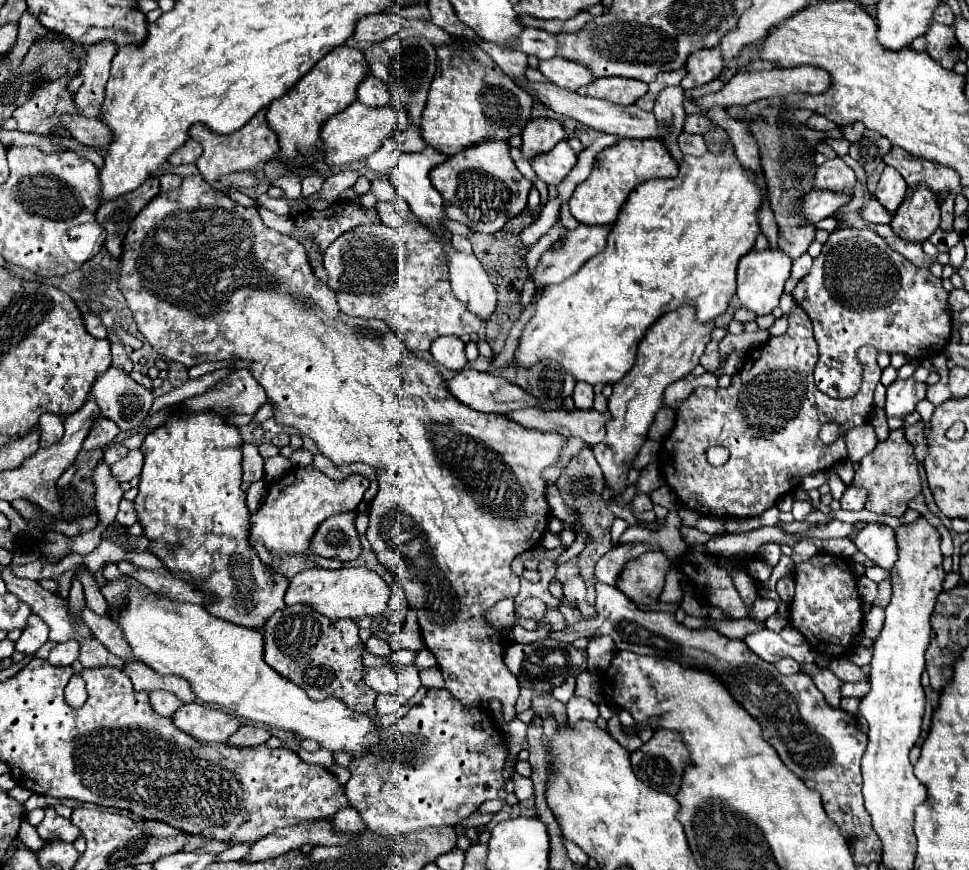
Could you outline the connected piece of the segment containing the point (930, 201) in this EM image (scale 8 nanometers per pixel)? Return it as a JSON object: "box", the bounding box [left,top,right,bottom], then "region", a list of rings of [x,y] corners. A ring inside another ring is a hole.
{"box":[891,182,939,242],"region":[[[921,182],[895,210],[891,228],[911,242],[925,242],[939,228],[939,200],[925,182]]]}

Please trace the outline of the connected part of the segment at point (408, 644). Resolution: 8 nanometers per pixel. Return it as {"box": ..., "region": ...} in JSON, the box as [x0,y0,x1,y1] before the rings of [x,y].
{"box":[389,610,425,652],"region":[[[409,610],[407,614],[407,622],[403,624],[403,628],[391,636],[389,640],[391,650],[413,650],[419,652],[425,648],[425,642],[421,638],[421,630],[417,626],[417,618],[413,618],[413,610]]]}

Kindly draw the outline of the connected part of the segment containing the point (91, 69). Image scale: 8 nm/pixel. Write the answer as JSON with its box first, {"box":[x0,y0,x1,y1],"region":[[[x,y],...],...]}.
{"box":[73,40,117,118],"region":[[[103,40],[93,46],[85,46],[85,48],[87,48],[87,56],[81,68],[83,84],[73,94],[73,102],[81,116],[97,118],[101,98],[105,98],[105,82],[109,78],[111,60],[117,52],[117,46],[109,40]]]}

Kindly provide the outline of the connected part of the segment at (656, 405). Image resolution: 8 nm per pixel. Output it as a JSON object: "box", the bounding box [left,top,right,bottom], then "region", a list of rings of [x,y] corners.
{"box":[593,306,713,500],"region":[[[683,306],[681,310],[663,314],[663,318],[657,320],[639,342],[633,368],[621,382],[613,386],[613,394],[609,398],[611,420],[605,426],[605,440],[593,446],[593,454],[603,470],[607,488],[613,492],[611,500],[621,496],[627,488],[627,472],[631,470],[641,446],[647,440],[647,432],[655,420],[657,410],[663,406],[665,388],[691,374],[691,370],[699,364],[713,328],[713,322],[697,326],[697,322],[693,322],[693,310],[689,310],[689,306]]]}

